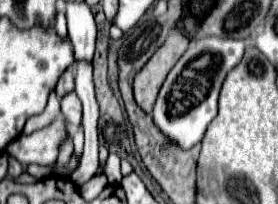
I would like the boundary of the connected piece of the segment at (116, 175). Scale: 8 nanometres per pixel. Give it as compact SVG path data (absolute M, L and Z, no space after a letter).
M110 153L108 159L106 159L106 163L102 165L102 173L108 177L108 183L118 185L120 179L122 179L122 173L120 173L120 157L114 155L114 153Z

